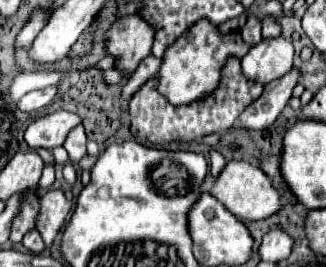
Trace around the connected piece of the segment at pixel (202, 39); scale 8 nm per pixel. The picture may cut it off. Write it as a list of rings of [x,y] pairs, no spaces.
[[[199,20],[181,38],[177,38],[177,42],[171,48],[167,48],[167,52],[163,56],[163,64],[157,72],[157,76],[159,76],[157,90],[171,104],[193,102],[217,88],[217,82],[221,78],[219,70],[229,56],[243,58],[247,54],[247,50],[249,50],[249,46],[241,40],[239,32],[231,32],[229,36],[221,36],[211,22]]]

